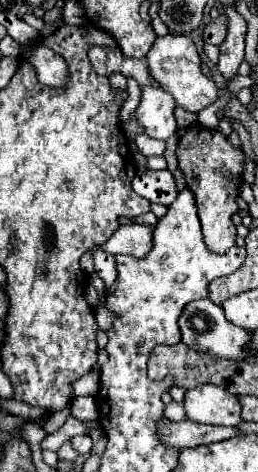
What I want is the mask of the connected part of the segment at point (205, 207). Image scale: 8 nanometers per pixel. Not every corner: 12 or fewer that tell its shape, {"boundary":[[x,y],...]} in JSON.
{"boundary":[[196,123],[176,157],[208,251],[234,247],[242,149]]}

